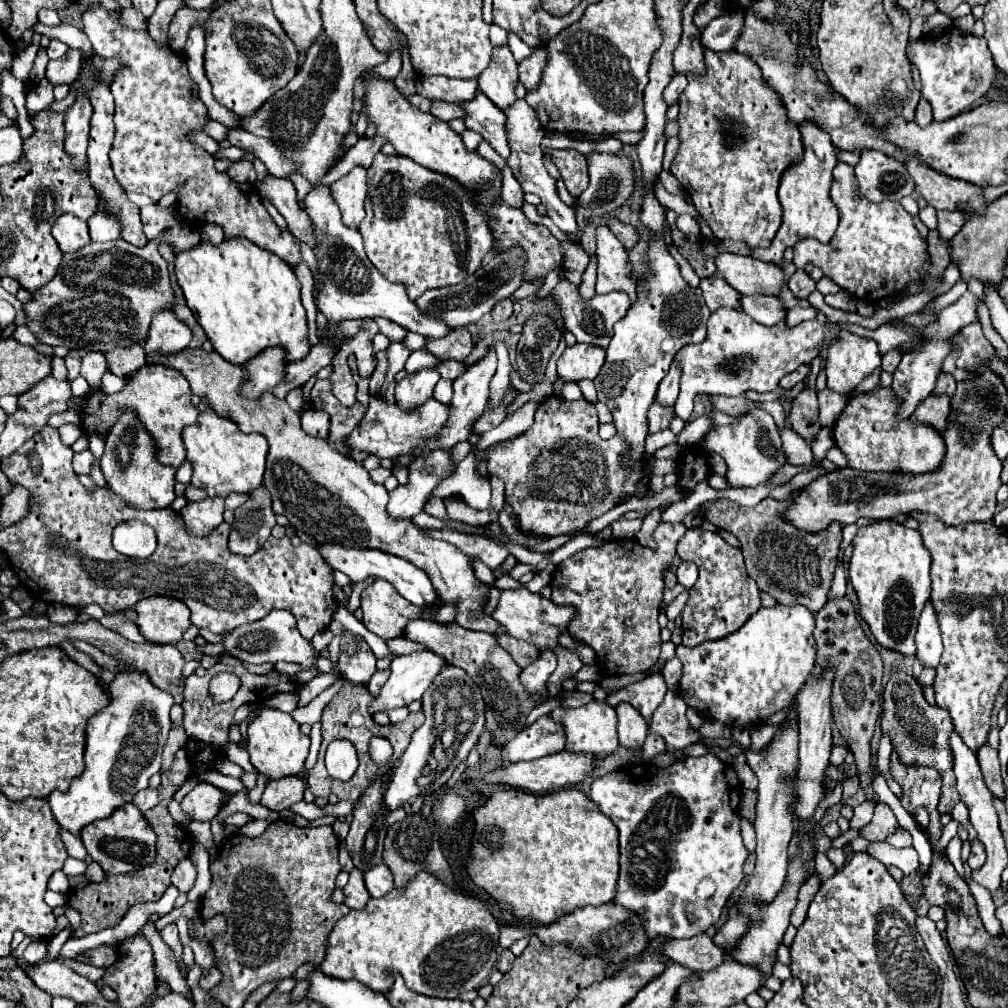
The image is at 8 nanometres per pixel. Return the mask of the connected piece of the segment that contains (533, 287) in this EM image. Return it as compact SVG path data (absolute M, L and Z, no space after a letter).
M542 282L538 284L522 284L514 294L512 294L512 300L522 300L522 298L528 298L528 296L532 296L532 294L536 294L536 290L542 286Z

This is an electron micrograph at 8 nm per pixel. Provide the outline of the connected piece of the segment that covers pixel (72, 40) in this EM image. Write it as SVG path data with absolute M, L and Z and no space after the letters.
M37 22L32 28L35 33L45 35L50 40L59 40L70 48L78 48L80 52L90 52L90 40L86 38L86 34L82 34L82 30L70 24L61 23L58 26L49 27Z

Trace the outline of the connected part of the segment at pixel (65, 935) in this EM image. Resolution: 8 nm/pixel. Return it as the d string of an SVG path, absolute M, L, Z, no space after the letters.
M64 928L60 930L50 942L48 942L48 952L50 952L50 958L48 960L54 960L54 956L60 952L60 948L64 946L64 942L70 938L70 928Z

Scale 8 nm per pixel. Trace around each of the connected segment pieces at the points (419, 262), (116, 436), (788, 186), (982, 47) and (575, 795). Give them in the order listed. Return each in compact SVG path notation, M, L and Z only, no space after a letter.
M378 152L368 168L366 218L360 224L368 260L388 282L406 286L410 300L430 288L460 284L480 268L482 258L492 248L492 234L484 208L500 190L500 180L488 192L472 196L452 178L410 162L406 156L386 156Z
M130 408L124 410L118 422L112 426L112 432L106 436L104 454L100 460L102 474L108 482L108 488L116 492L120 498L124 498L124 502L130 502L136 508L144 508L144 510L168 508L176 498L174 468L160 464L156 452L158 452L158 444L142 426L142 422L136 418L134 410Z
M804 122L800 126L802 142L804 142L804 156L802 162L790 166L780 182L778 198L784 208L782 226L776 232L772 244L766 250L754 250L754 258L762 262L782 262L782 254L786 248L792 248L796 242L804 238L816 238L822 244L828 244L830 238L836 232L838 226L838 210L834 210L834 204L830 202L830 178L832 168L836 166L836 152L834 146L830 146L830 136L818 128L814 128L810 122Z
M956 26L946 28L940 36L920 36L916 42L908 42L906 56L920 72L922 96L930 102L934 120L938 122L970 110L976 100L988 94L996 76L996 66L986 50L986 40L966 34Z
M566 788L550 794L500 790L472 812L472 820L474 834L466 864L468 876L504 910L512 910L518 920L532 918L536 924L552 924L576 908L588 904L600 906L614 898L614 882L618 880L618 830L604 814L598 814L598 806L582 790Z

